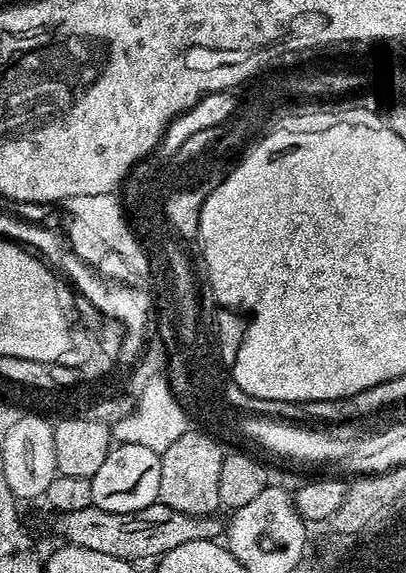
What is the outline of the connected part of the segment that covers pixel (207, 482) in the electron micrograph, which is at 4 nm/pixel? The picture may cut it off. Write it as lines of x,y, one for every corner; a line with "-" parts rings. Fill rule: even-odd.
186,431
160,457
162,486
159,503
186,515
211,516
221,507
218,476
222,474
226,452
225,449
220,449
220,444
216,441
219,439
215,435
204,432

